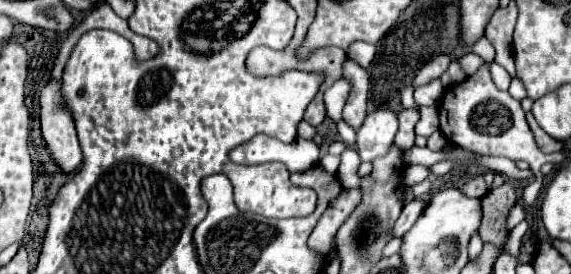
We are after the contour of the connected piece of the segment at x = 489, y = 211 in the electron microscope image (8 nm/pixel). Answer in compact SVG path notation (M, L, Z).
M510 182L488 190L488 194L482 198L484 218L480 226L480 238L484 244L492 244L500 252L504 250L504 244L510 234L506 228L506 218L514 204L518 204L518 192Z

